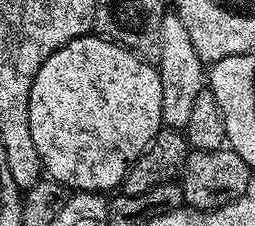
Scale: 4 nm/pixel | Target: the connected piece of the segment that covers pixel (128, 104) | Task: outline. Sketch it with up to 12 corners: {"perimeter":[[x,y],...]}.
{"perimeter":[[98,34],[29,94],[44,173],[118,189],[162,124],[158,67]]}

